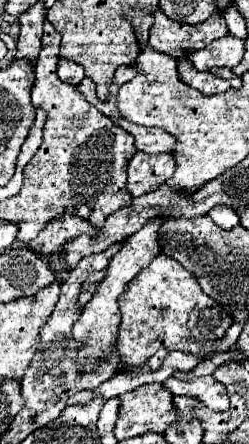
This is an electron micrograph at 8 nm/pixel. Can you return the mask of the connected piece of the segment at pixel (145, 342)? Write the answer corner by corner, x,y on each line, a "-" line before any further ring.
162,254
130,280
128,288
118,298
118,308
122,316
118,350
128,366
140,366
160,346
210,356
218,348
216,342
232,324
230,314
202,292
200,284
196,284
196,276
186,268
180,268
170,256

